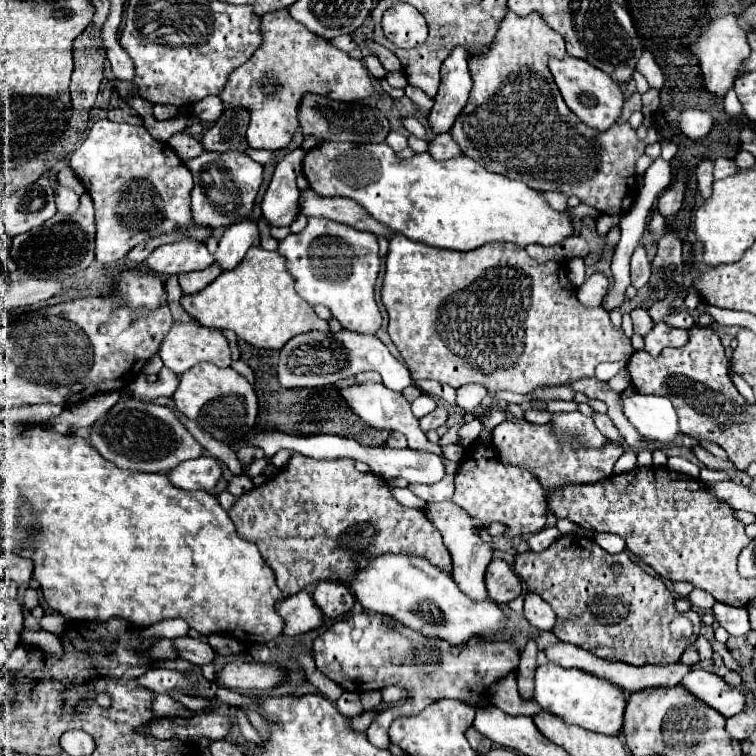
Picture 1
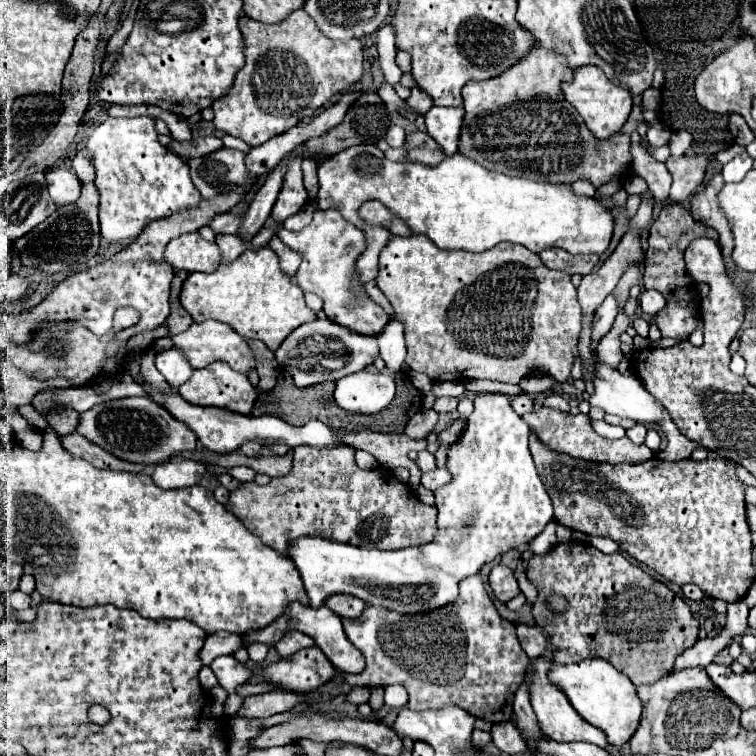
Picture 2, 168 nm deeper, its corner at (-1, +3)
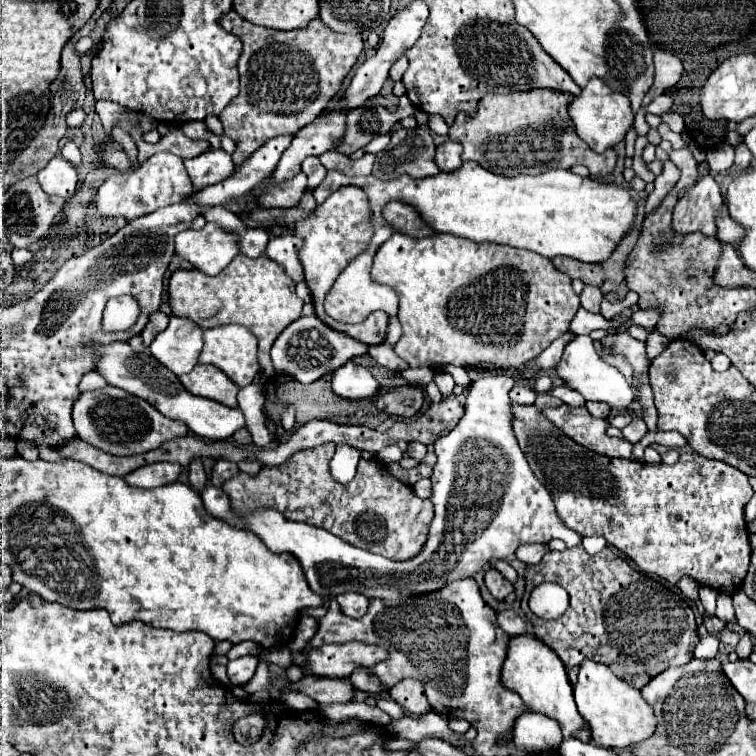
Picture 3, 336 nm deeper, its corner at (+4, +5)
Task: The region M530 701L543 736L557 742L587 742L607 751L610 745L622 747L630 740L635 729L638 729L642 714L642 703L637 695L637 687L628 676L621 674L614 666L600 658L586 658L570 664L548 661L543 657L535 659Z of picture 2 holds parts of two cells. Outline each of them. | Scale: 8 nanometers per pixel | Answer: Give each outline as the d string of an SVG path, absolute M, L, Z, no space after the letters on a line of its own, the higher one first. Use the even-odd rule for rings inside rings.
M540 657L535 659L535 665L533 665L533 680L531 680L530 687L530 701L531 706L534 708L534 712L538 718L538 726L542 730L543 736L547 736L557 742L587 742L595 747L602 748L608 751L610 743L607 740L606 734L586 722L582 719L578 712L575 712L572 708L570 701L566 699L562 691L556 688L547 679L547 671L551 667L551 661L546 658Z
M586 658L570 664L551 661L547 679L562 691L582 719L606 734L610 745L622 747L630 740L635 729L638 729L642 703L637 695L637 687L632 684L628 676L618 672L605 660Z

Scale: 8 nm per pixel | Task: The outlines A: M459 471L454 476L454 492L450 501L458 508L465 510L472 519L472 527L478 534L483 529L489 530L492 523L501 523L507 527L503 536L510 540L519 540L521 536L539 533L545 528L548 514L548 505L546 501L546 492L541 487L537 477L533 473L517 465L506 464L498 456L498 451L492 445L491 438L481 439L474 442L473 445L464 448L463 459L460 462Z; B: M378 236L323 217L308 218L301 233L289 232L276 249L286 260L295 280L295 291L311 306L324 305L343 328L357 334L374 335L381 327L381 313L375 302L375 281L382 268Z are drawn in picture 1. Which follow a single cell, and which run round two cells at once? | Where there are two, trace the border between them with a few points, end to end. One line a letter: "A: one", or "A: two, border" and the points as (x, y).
A: one
B: one

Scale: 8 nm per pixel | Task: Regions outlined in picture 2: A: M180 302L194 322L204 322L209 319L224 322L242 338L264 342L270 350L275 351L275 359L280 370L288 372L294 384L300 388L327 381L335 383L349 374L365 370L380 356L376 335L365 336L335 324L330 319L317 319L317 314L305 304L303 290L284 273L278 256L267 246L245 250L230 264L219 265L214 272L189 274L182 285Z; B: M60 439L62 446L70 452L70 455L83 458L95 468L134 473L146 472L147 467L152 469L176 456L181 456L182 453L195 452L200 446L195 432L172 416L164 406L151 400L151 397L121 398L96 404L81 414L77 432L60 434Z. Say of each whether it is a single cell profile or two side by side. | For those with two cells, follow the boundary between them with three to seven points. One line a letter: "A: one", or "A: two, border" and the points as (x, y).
A: two, border (317, 319), (298, 325), (275, 351)
B: two, border (77, 431), (110, 454), (127, 461), (142, 463), (146, 467)

